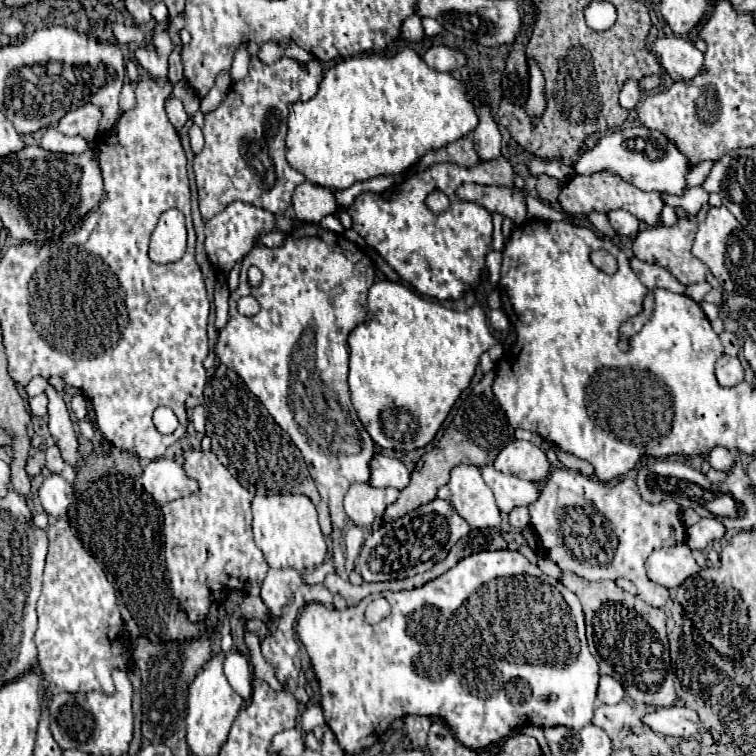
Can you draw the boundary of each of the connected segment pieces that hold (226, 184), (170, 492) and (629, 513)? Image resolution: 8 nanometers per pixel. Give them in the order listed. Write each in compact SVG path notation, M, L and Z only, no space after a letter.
M258 57L250 61L248 77L234 83L220 107L206 115L206 125L202 129L206 145L202 153L194 157L194 179L204 221L212 219L234 201L250 203L274 215L286 213L292 205L294 189L306 181L284 157L288 105L310 101L320 81L320 61L312 61L306 67L300 67L288 57L278 59L274 65L262 63Z
M156 459L146 463L144 471L138 477L138 485L148 491L156 505L164 505L182 495L190 495L198 491L192 479L186 479L180 463L168 459Z
M556 469L548 475L544 489L540 491L540 497L530 505L530 519L532 519L532 527L538 533L548 557L562 571L576 573L578 577L584 577L590 581L598 581L598 579L616 581L618 577L630 579L636 585L638 595L652 607L662 607L670 599L670 591L666 587L648 579L644 561L654 549L684 543L686 527L682 527L680 505L676 501L672 499L662 501L662 503L644 501L634 485L634 477L600 483L592 477L584 477L582 473L576 473L570 469Z

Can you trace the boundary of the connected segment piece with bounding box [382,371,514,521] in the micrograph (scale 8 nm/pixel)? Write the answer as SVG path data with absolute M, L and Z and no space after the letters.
M496 371L486 373L482 377L482 381L472 389L472 399L458 405L458 411L452 417L450 425L446 427L444 437L436 443L436 449L426 451L420 457L420 461L416 463L416 467L410 475L410 483L406 489L402 489L398 503L386 507L386 511L382 515L384 521L396 521L396 519L408 515L410 511L414 511L416 507L430 503L436 497L438 489L448 483L450 471L456 465L462 465L462 463L474 465L474 467L492 465L496 455L502 451L502 447L506 447L514 439L514 429L508 425L508 419L492 393L494 377L496 377Z

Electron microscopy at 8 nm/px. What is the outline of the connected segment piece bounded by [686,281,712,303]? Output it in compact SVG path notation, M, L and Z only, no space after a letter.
M704 281L704 283L698 283L698 285L690 285L688 291L686 291L686 295L690 295L696 303L702 303L704 295L706 295L710 289L712 289L712 285L710 285L708 281Z

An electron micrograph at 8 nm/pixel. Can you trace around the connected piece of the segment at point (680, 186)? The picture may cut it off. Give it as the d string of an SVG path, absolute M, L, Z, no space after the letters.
M644 125L618 129L602 137L594 147L590 147L580 161L574 165L578 175L592 175L596 171L608 171L620 175L624 181L636 185L642 191L658 191L670 195L684 195L686 175L690 173L688 157L660 131L652 131Z

